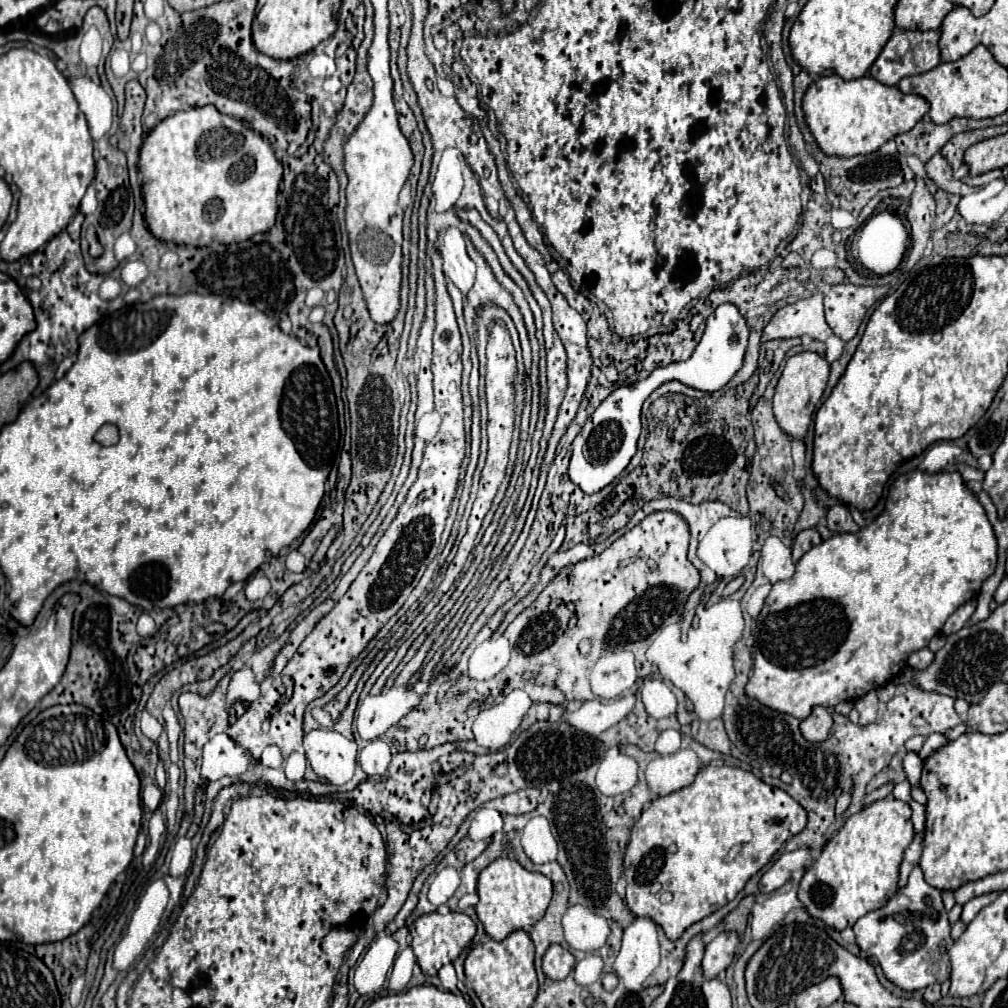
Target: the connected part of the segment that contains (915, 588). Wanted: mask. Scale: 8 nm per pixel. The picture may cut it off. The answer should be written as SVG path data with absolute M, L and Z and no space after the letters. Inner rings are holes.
M913 470L913 472L899 476L889 488L885 512L873 524L861 528L855 534L835 534L835 536L831 536L829 540L811 548L811 552L807 552L797 562L797 572L795 572L793 578L773 584L769 596L767 596L765 608L763 608L761 616L757 618L759 632L757 632L757 640L755 640L755 664L753 664L755 672L751 674L751 678L745 686L747 696L759 700L761 704L769 706L771 710L791 714L795 718L805 720L815 706L833 708L843 700L853 702L857 698L863 698L871 690L879 690L881 686L885 686L893 678L897 678L899 672L903 672L903 668L907 666L907 658L913 652L927 648L929 640L943 630L943 624L947 622L947 618L957 608L961 608L965 602L973 600L975 594L981 592L983 580L987 580L987 576L991 576L991 572L995 572L995 560L997 560L995 532L993 532L985 512L983 512L983 506L979 504L977 496L965 486L959 472L929 474L929 472L923 472L923 470Z

